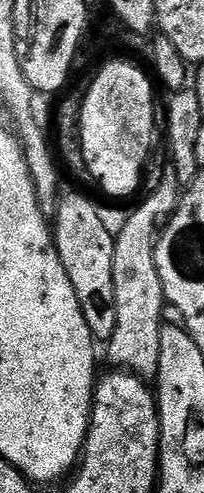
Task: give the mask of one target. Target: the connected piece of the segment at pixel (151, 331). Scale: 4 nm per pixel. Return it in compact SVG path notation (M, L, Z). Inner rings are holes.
M178 183L163 184L127 221L120 232L114 233L113 294L117 294L117 327L106 341L107 356L116 369L132 372L148 382L159 374L161 362L162 306L165 303L161 274L157 274L155 247L159 234L167 227L175 209L179 207L181 188Z

